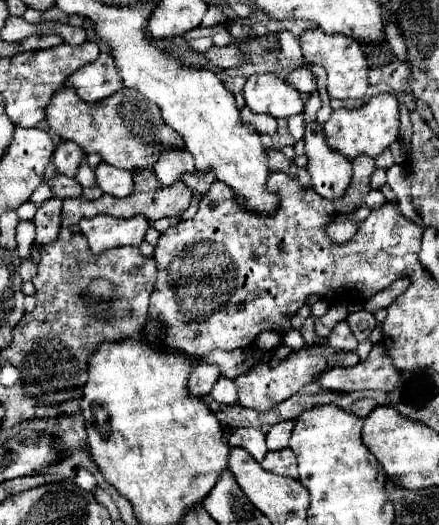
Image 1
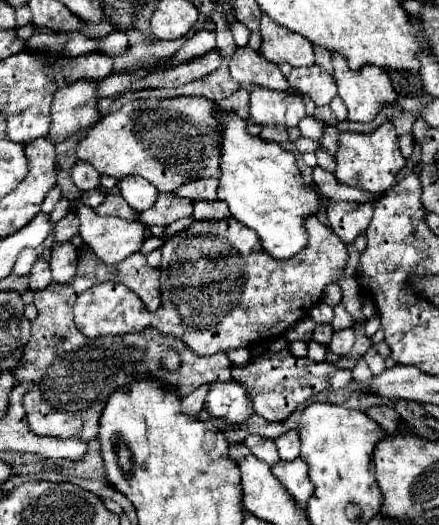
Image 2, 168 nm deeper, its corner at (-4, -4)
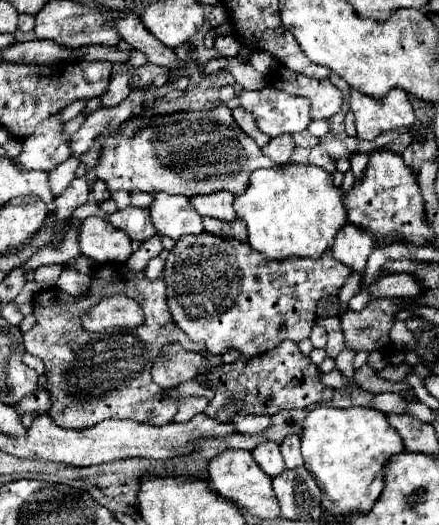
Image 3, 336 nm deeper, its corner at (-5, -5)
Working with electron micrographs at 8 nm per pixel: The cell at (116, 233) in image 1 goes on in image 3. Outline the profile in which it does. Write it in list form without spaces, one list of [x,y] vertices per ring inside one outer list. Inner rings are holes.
[[[87,217],[79,229],[79,251],[101,265],[125,263],[131,255],[131,239],[101,217]]]

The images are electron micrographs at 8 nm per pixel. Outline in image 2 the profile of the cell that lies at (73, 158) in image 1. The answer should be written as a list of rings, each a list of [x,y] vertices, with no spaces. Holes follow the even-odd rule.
[[[80,160],[74,162],[74,166],[70,168],[70,178],[80,190],[92,190],[100,186],[100,174],[94,170],[94,166]]]

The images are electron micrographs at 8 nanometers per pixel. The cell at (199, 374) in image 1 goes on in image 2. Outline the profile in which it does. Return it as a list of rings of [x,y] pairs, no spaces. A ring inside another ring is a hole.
[[[200,386],[192,394],[182,398],[182,412],[190,414],[190,416],[196,416],[204,408],[204,398],[206,398],[208,390],[210,390],[210,386]]]

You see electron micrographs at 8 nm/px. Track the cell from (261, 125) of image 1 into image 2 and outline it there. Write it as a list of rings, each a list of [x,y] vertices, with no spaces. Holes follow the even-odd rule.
[[[262,126],[260,138],[282,144],[282,142],[288,140],[288,134],[286,134],[286,128],[284,128],[284,126]]]

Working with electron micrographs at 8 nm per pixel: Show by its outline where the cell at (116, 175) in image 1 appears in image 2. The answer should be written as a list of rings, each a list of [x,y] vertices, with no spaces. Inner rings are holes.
[[[128,176],[118,180],[118,190],[120,190],[120,196],[128,202],[128,206],[134,206],[134,210],[138,212],[150,208],[158,194],[158,190],[150,186],[150,182],[138,176]]]

